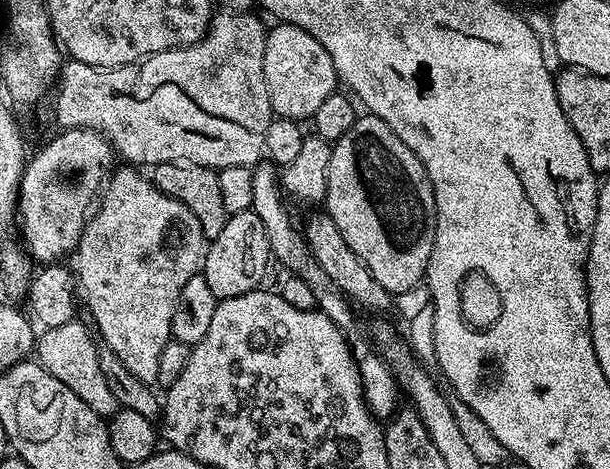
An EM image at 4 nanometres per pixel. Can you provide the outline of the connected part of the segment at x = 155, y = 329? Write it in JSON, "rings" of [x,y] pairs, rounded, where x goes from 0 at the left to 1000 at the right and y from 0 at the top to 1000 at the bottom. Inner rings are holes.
{"rings":[[[205,360],[211,365],[187,362],[182,373],[182,392],[185,401],[179,407],[179,418],[172,426],[164,426],[162,439],[151,452],[149,465],[141,473],[136,497],[126,516],[126,533],[123,550],[126,550],[126,569],[123,567],[123,593],[126,599],[126,618],[130,623],[130,638],[134,648],[143,657],[144,670],[159,663],[159,674],[151,678],[156,697],[166,704],[170,738],[184,744],[195,761],[195,770],[202,774],[215,793],[216,800],[225,804],[228,812],[246,821],[256,819],[257,797],[261,795],[261,753],[267,744],[267,736],[274,736],[282,716],[284,704],[280,701],[280,676],[287,667],[287,642],[293,642],[293,625],[300,616],[300,608],[307,608],[307,599],[313,599],[316,586],[325,586],[334,580],[338,565],[338,539],[341,535],[343,512],[333,497],[331,482],[320,463],[320,454],[313,446],[307,446],[307,437],[300,437],[290,424],[282,424],[279,416],[270,416],[257,403],[256,397],[238,375],[230,373],[230,362]],[[285,480],[284,493],[290,499],[290,520],[285,527],[277,527],[277,484]]]}

